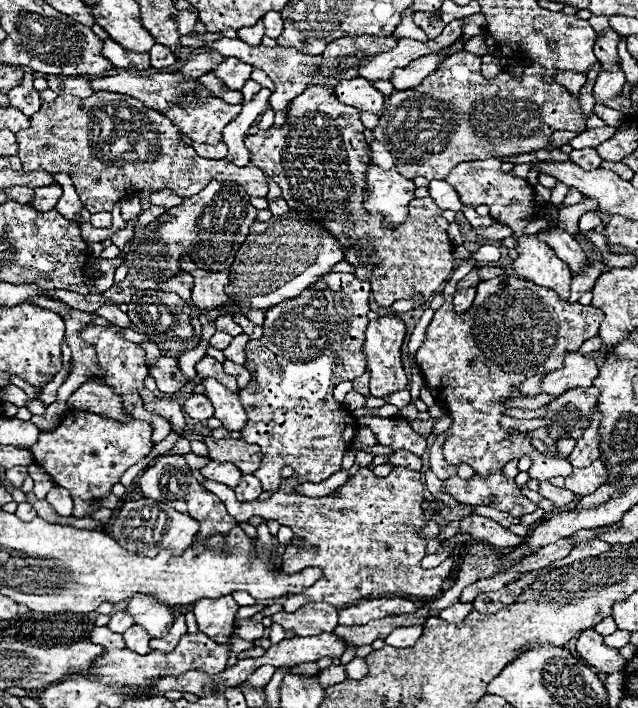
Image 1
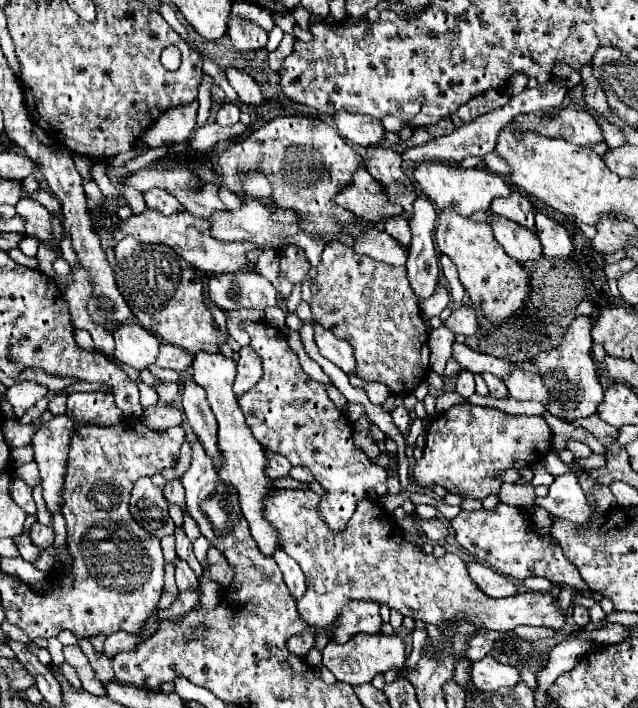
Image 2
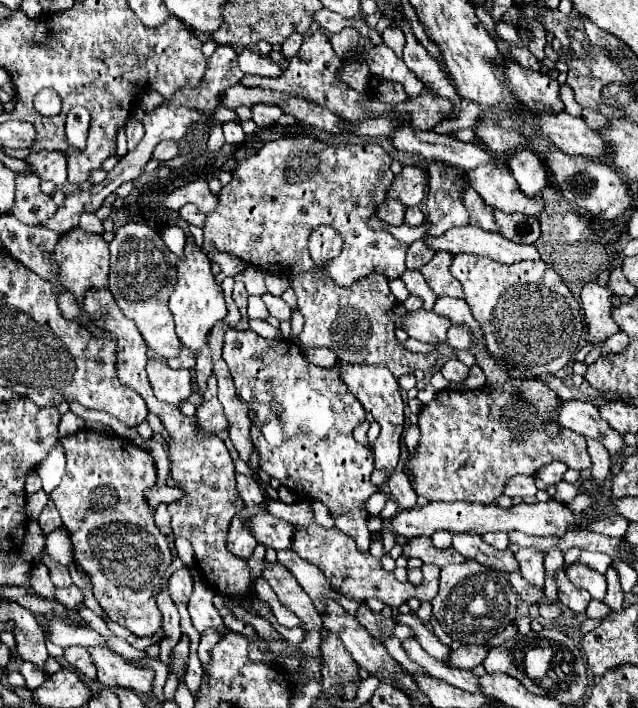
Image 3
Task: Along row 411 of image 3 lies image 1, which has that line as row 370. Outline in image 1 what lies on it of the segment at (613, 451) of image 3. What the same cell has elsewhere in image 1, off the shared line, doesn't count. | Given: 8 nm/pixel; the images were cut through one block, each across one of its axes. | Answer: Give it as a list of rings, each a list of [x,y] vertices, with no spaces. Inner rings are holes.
[[[570,352],[566,356],[566,364],[562,370],[556,370],[544,376],[540,384],[540,392],[550,394],[552,398],[558,398],[566,390],[580,388],[580,386],[592,386],[596,376],[598,376],[598,366],[594,364],[592,358],[582,356],[578,352]]]

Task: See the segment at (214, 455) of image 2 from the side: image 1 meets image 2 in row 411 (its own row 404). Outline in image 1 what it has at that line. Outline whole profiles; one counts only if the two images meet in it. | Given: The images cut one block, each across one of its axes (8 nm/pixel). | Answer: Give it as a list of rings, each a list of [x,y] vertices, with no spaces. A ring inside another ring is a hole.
[[[192,394],[192,396],[184,402],[182,410],[184,410],[190,418],[196,418],[196,420],[208,420],[208,418],[214,416],[214,406],[212,406],[212,402],[210,402],[204,394]]]

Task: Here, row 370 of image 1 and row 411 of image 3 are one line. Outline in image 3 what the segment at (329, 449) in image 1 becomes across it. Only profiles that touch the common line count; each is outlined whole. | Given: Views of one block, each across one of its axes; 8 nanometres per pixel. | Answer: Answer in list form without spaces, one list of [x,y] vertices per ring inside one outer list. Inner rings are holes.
[[[234,328],[226,332],[224,360],[230,366],[240,400],[250,408],[252,442],[260,454],[260,468],[270,478],[276,478],[280,484],[290,488],[300,498],[320,500],[330,510],[334,526],[344,534],[352,536],[360,550],[368,550],[370,514],[364,510],[364,502],[374,492],[378,492],[378,488],[370,482],[370,474],[374,470],[374,454],[368,446],[356,442],[352,436],[352,430],[364,422],[366,412],[362,404],[340,382],[338,368],[334,366],[332,370],[328,370],[310,364],[306,358],[302,358],[302,350],[290,340],[266,340],[252,330],[234,330]],[[268,422],[278,424],[276,426],[278,432],[274,434],[272,442],[268,442],[262,436],[262,428]]]

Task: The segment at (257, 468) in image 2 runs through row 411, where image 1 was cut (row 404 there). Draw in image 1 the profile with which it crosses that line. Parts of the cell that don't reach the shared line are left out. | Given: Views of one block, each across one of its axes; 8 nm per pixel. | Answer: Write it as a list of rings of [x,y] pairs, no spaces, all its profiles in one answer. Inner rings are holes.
[[[204,378],[202,386],[206,388],[206,398],[212,402],[216,410],[214,416],[222,422],[222,426],[228,430],[240,430],[246,422],[246,412],[238,400],[238,394],[230,392],[214,378]]]

